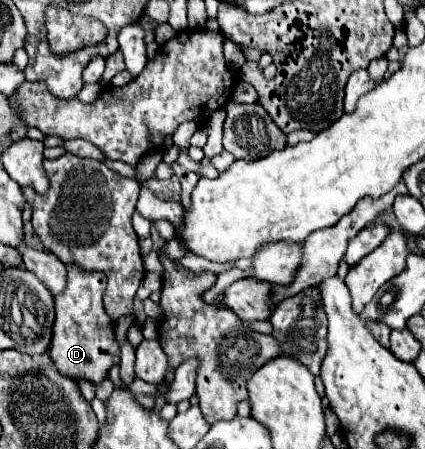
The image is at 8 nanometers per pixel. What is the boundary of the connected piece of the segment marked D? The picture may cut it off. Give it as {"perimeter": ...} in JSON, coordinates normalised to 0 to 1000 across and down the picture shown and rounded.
{"perimeter":[[[155,588],[155,641],[151,650],[127,659],[132,713],[122,726],[118,793],[132,820],[169,846],[202,842],[226,855],[254,833],[259,815],[282,802],[282,775],[273,775],[278,762],[259,726],[259,704],[249,699],[240,677],[245,641],[245,606],[198,601],[179,588]]]}

